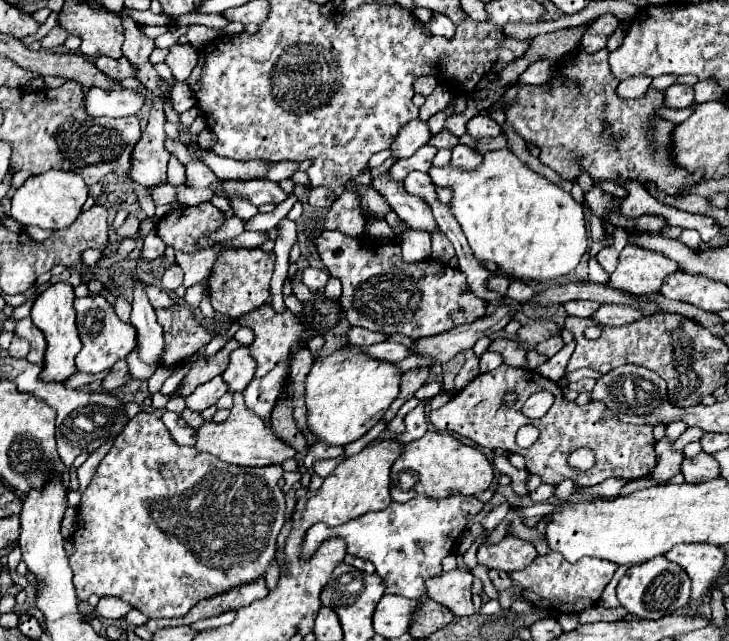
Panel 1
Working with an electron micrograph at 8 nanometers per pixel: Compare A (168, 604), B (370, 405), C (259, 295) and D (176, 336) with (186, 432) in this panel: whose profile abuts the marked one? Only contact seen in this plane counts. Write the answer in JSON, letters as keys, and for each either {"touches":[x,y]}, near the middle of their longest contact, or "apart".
{"A":{"touches":[172,437]},"B":"apart","C":"apart","D":"apart"}

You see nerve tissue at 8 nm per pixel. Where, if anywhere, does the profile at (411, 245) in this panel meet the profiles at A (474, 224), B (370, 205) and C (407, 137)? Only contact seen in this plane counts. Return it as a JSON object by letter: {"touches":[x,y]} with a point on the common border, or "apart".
{"A":"apart","B":"apart","C":"apart"}

